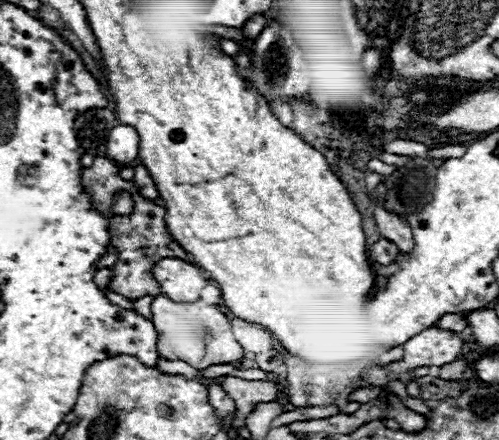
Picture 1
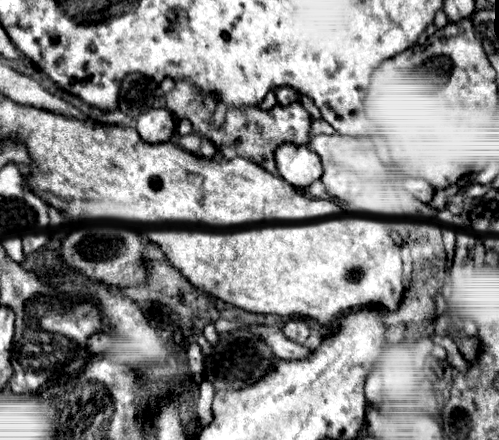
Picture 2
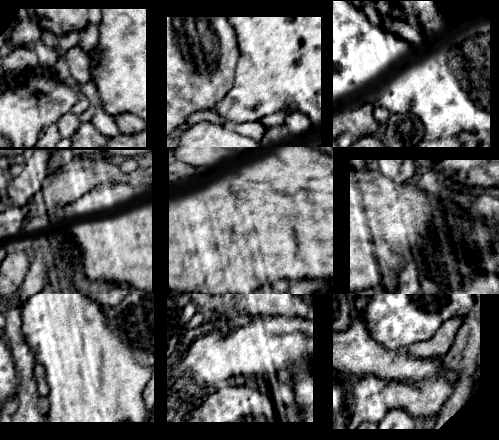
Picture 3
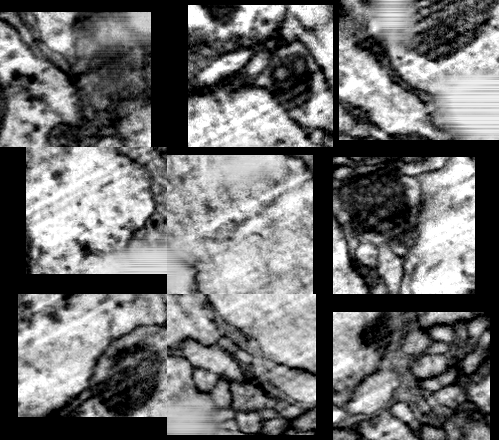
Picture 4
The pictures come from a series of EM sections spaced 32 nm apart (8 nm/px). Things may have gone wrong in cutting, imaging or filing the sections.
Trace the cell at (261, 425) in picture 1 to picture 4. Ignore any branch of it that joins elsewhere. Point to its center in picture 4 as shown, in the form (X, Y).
(248, 396)

